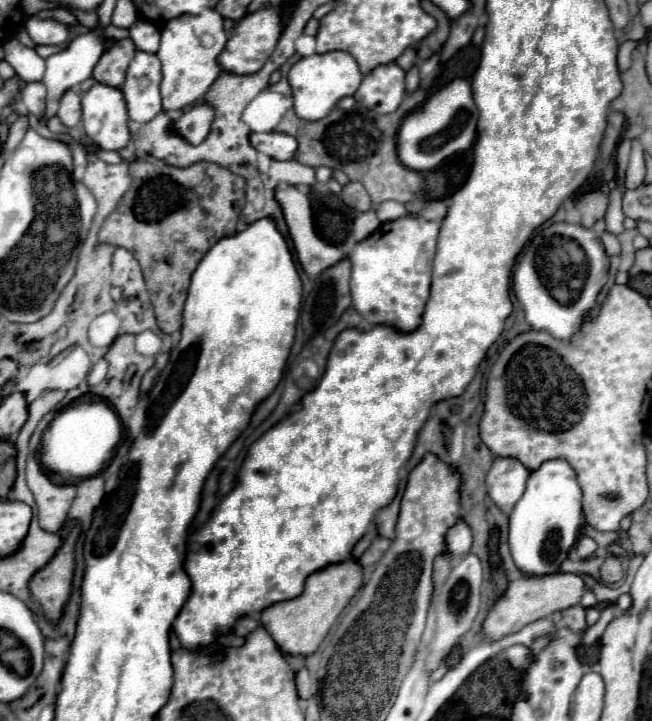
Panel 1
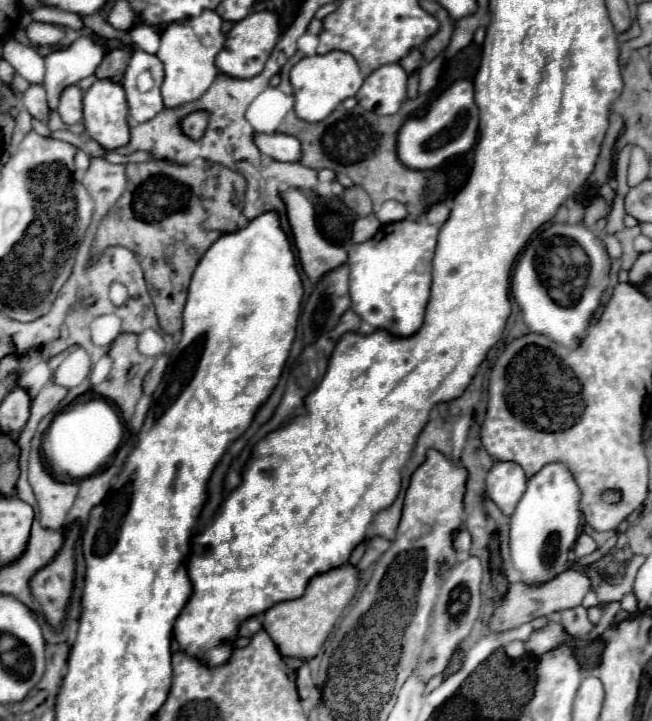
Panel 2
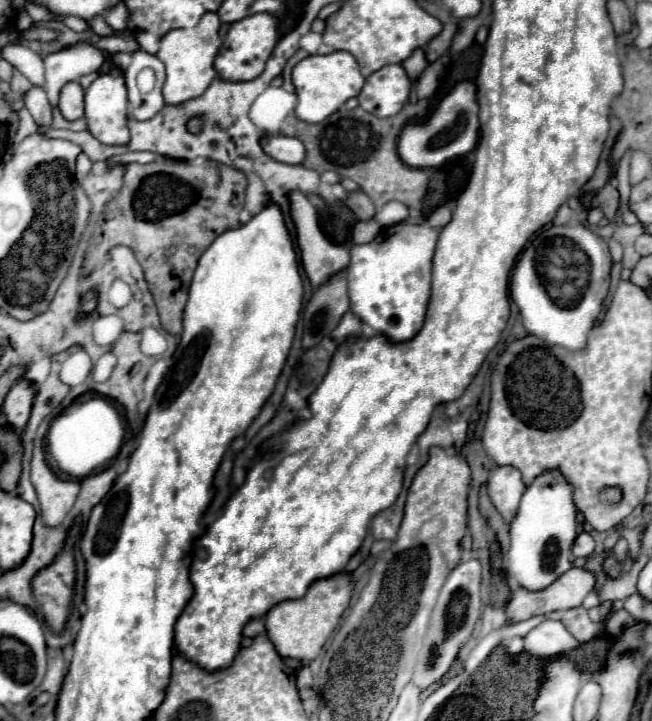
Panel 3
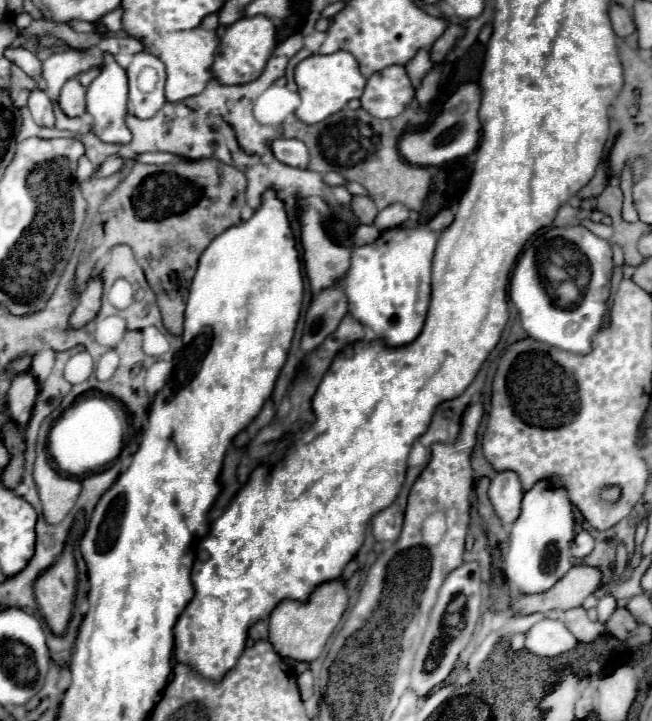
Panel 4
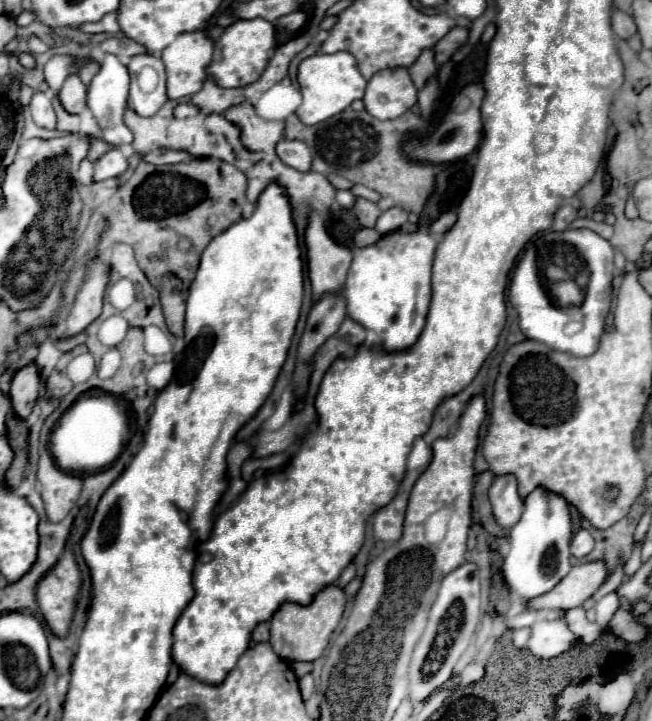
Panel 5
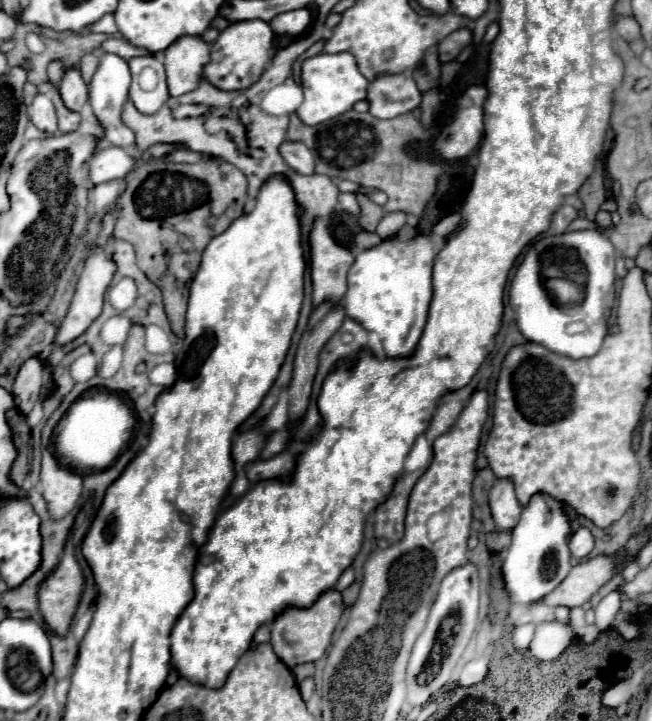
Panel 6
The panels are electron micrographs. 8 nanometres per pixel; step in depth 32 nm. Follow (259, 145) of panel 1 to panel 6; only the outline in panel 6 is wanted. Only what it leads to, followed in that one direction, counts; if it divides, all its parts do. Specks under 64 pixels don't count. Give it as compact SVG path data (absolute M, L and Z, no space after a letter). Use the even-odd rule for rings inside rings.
M284 142L280 146L280 154L290 164L290 168L298 174L314 174L314 156L302 142Z

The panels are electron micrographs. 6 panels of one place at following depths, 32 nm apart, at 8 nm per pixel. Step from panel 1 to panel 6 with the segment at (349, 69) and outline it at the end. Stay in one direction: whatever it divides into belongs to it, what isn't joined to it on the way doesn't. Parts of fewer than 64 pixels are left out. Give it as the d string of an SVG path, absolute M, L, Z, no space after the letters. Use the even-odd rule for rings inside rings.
M324 52L314 58L308 58L302 64L302 86L304 86L304 102L300 104L296 114L308 126L316 126L324 120L348 112L358 100L366 100L368 94L368 80L360 74L356 60L350 52L340 52L340 54Z

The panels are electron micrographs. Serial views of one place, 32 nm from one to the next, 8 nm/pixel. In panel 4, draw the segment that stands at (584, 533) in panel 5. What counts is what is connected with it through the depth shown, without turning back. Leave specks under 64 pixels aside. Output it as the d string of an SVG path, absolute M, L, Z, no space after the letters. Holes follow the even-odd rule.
M586 530L578 532L574 542L572 542L572 554L576 558L584 558L584 556L588 556L592 552L592 548L594 548L594 538Z

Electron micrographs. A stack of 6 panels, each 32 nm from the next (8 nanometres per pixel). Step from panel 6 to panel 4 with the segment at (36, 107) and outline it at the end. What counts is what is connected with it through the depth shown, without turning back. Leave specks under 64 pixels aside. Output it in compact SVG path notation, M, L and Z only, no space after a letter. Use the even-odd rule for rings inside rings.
M32 90L28 100L28 110L38 126L54 128L54 112L52 112L52 100L44 90Z

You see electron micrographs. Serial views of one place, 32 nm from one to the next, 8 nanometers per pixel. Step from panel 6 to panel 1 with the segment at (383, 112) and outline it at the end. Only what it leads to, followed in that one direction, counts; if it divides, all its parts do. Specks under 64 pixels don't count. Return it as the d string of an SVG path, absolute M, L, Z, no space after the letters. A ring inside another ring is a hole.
M384 64L364 76L364 82L354 98L366 108L376 108L380 114L390 114L400 106L406 94L404 78L406 72L398 64Z

